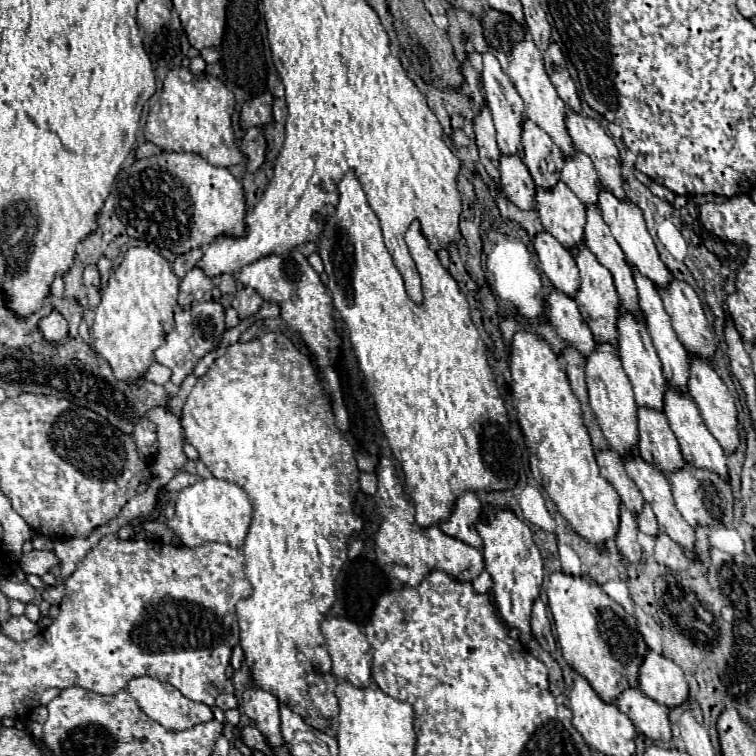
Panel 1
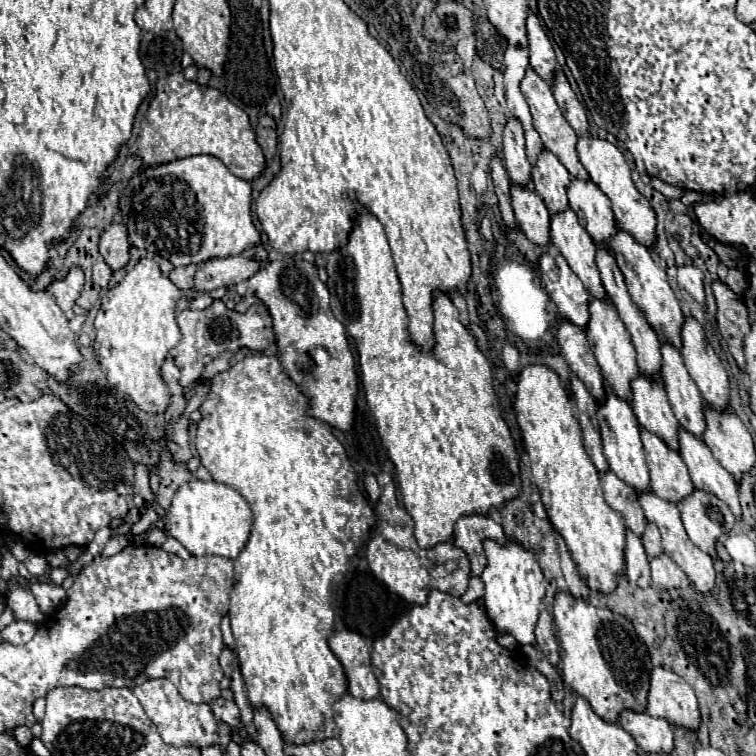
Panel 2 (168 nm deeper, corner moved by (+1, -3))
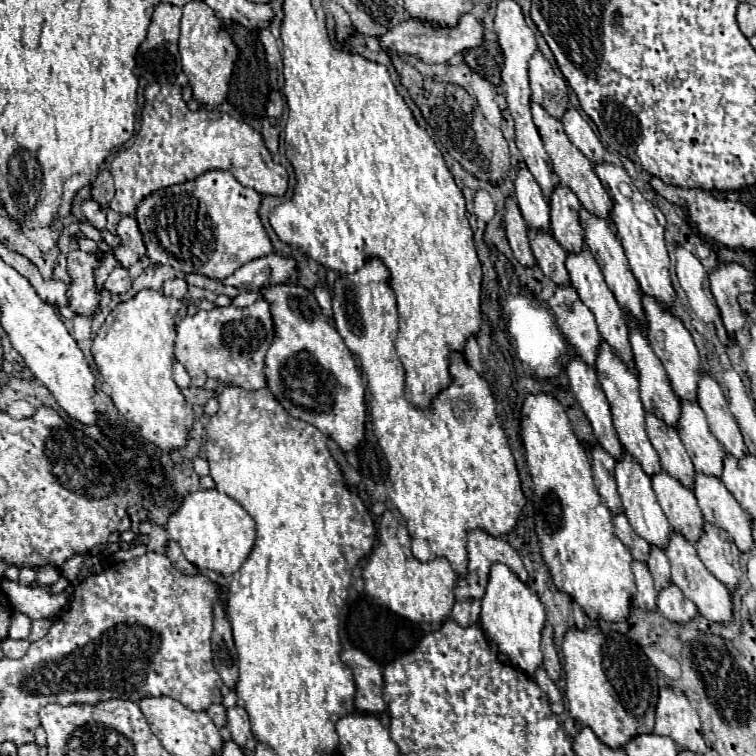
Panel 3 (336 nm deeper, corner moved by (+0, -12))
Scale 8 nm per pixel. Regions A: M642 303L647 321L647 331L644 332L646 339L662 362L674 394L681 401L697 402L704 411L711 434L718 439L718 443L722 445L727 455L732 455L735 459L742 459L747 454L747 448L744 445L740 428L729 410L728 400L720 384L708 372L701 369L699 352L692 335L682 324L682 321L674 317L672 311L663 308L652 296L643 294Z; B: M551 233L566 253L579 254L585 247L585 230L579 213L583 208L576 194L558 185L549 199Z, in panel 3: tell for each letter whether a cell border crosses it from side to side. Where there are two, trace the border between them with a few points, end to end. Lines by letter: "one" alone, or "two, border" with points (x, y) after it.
A: two, border (702, 370), (697, 382), (697, 401)
B: one

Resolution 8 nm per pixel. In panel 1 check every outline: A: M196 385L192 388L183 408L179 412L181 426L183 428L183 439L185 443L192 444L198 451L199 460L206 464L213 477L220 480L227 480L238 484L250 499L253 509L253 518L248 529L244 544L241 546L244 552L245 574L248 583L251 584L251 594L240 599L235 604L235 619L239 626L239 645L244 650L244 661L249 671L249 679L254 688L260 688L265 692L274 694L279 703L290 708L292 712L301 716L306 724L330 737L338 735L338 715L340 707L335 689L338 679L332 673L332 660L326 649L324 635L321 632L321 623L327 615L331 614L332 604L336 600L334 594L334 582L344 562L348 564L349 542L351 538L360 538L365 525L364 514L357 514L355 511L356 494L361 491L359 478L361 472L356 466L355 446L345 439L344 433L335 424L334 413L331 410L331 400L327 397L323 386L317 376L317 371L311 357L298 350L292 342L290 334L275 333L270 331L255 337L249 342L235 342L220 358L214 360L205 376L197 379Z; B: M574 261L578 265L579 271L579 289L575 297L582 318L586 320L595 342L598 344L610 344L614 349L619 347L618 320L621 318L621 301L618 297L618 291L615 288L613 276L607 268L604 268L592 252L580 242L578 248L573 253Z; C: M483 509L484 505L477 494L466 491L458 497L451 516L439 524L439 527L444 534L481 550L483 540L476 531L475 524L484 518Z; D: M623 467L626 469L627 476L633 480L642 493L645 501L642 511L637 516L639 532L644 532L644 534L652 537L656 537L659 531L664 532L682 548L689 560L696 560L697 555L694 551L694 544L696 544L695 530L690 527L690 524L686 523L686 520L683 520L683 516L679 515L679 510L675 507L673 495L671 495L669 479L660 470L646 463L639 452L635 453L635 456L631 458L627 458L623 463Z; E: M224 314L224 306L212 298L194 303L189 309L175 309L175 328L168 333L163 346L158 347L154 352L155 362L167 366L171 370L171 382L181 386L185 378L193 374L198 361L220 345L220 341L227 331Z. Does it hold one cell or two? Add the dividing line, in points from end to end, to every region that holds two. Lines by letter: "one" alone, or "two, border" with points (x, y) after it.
A: one
B: one
C: one
D: two, border (645, 503), (650, 506), (655, 515), (659, 530)
E: one

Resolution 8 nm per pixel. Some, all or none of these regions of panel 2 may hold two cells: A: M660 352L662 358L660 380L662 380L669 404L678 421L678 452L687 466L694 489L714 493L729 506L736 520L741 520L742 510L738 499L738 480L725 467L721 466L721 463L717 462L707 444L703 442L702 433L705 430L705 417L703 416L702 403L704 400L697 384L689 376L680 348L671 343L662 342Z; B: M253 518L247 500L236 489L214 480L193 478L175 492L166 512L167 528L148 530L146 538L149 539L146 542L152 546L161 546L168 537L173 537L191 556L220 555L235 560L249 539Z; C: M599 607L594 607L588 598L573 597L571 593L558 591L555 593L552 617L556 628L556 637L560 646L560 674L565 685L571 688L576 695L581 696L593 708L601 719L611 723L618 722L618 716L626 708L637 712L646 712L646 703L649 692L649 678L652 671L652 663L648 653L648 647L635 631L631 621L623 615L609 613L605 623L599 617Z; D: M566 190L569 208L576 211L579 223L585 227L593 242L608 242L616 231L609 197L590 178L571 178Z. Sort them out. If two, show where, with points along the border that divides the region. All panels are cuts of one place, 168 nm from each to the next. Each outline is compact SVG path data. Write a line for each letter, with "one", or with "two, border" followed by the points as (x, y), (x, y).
A: two, border (678, 425), (680, 424), (701, 438)
B: one
C: one
D: one

